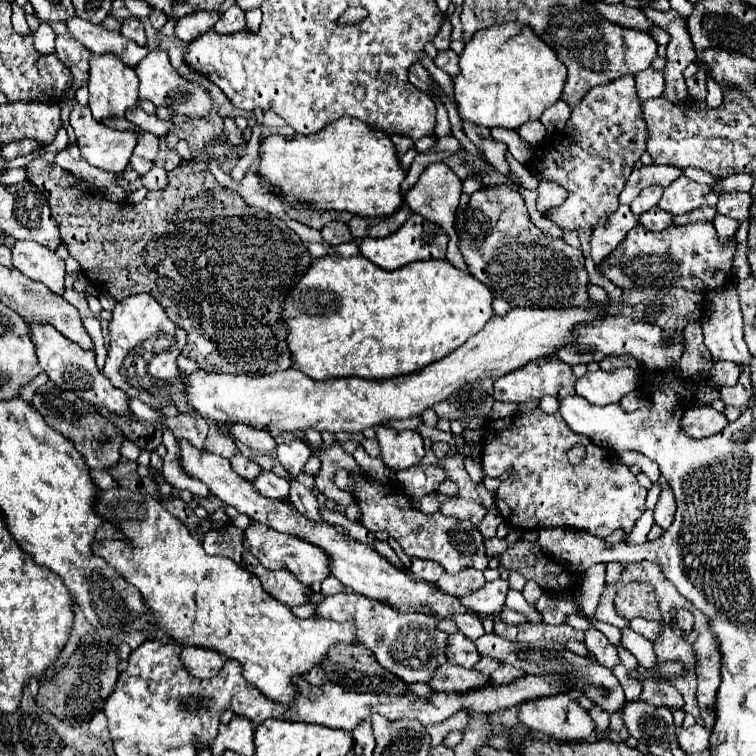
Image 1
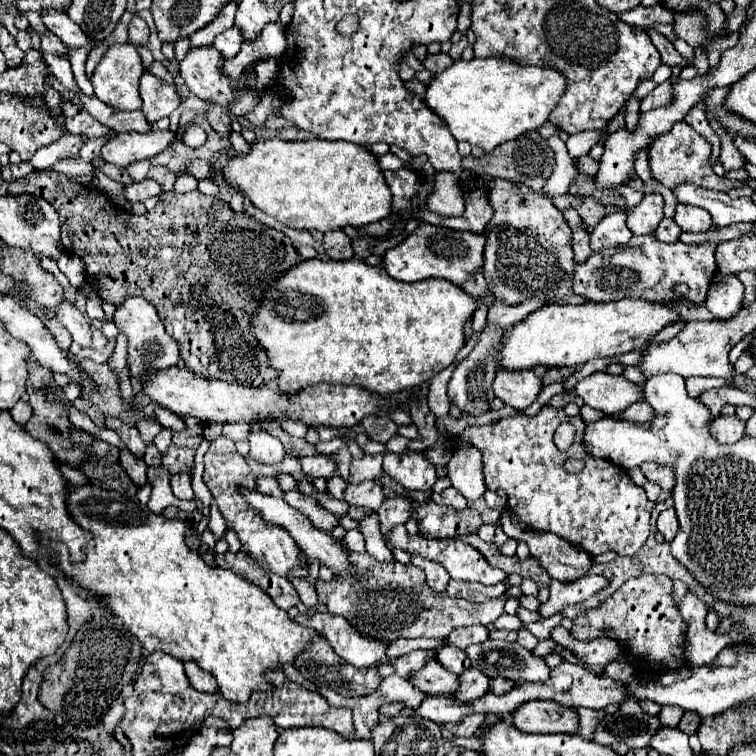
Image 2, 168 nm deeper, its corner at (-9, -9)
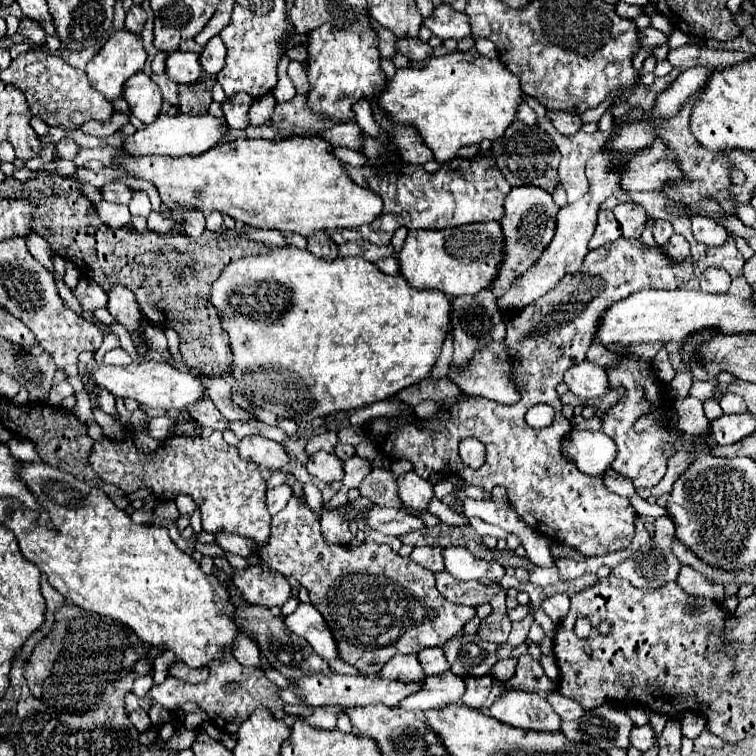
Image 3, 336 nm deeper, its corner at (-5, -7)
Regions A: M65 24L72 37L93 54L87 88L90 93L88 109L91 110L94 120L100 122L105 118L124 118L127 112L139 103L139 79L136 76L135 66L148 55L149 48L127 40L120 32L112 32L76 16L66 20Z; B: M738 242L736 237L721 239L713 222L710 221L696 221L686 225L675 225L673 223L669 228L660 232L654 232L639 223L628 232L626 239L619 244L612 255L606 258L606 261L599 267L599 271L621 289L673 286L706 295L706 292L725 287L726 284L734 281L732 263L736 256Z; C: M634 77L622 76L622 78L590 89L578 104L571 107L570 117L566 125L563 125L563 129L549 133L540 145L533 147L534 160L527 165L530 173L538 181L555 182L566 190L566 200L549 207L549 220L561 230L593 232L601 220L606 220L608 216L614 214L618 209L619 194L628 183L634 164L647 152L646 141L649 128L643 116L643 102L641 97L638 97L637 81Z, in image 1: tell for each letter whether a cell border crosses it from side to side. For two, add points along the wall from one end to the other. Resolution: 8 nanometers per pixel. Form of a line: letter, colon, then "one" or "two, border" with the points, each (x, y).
A: two, border (93, 55), (114, 54), (127, 66), (134, 69)
B: one
C: one

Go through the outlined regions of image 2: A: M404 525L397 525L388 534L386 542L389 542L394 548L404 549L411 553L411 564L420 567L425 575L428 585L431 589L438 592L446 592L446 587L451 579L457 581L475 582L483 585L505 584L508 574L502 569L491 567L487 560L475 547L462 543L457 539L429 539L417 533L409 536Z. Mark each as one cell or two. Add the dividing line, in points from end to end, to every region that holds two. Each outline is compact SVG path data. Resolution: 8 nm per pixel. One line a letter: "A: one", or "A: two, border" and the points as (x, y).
A: two, border (412, 554), (419, 553), (439, 563), (451, 578)

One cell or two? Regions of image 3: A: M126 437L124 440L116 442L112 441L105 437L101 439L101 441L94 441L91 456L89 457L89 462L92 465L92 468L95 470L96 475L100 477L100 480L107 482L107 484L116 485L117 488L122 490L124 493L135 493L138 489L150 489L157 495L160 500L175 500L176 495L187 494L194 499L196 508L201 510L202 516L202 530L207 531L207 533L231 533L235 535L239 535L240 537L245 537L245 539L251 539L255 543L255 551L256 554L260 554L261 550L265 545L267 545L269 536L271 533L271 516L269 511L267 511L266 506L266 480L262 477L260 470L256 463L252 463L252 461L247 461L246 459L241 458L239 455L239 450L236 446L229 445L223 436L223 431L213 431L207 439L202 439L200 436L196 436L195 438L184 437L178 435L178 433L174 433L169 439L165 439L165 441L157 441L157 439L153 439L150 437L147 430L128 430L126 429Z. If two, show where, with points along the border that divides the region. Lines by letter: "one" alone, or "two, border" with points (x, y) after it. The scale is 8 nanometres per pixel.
A: one

